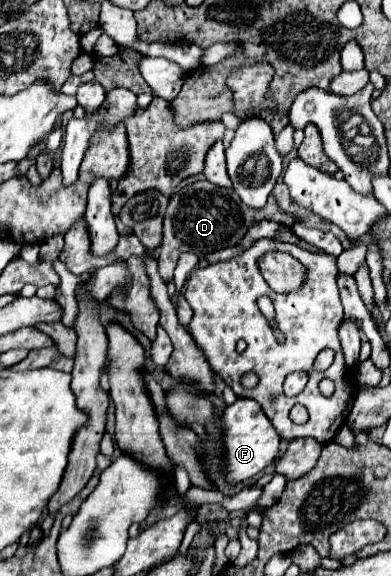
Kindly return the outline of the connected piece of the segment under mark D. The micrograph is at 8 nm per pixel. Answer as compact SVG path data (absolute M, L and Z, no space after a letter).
M195 181L193 185L183 187L179 193L175 193L171 197L171 203L167 207L167 213L165 213L163 245L159 247L159 259L157 259L159 275L163 277L165 283L171 283L173 281L173 269L175 269L181 253L185 253L185 251L211 253L217 249L233 247L243 239L247 229L261 219L277 221L277 223L287 225L287 227L291 227L295 221L285 211L281 211L281 215L279 215L279 205L277 205L273 195L269 197L269 201L263 209L253 209L253 207L247 207L239 199L239 195L235 195L233 189L225 189L225 187L213 185L209 181Z

